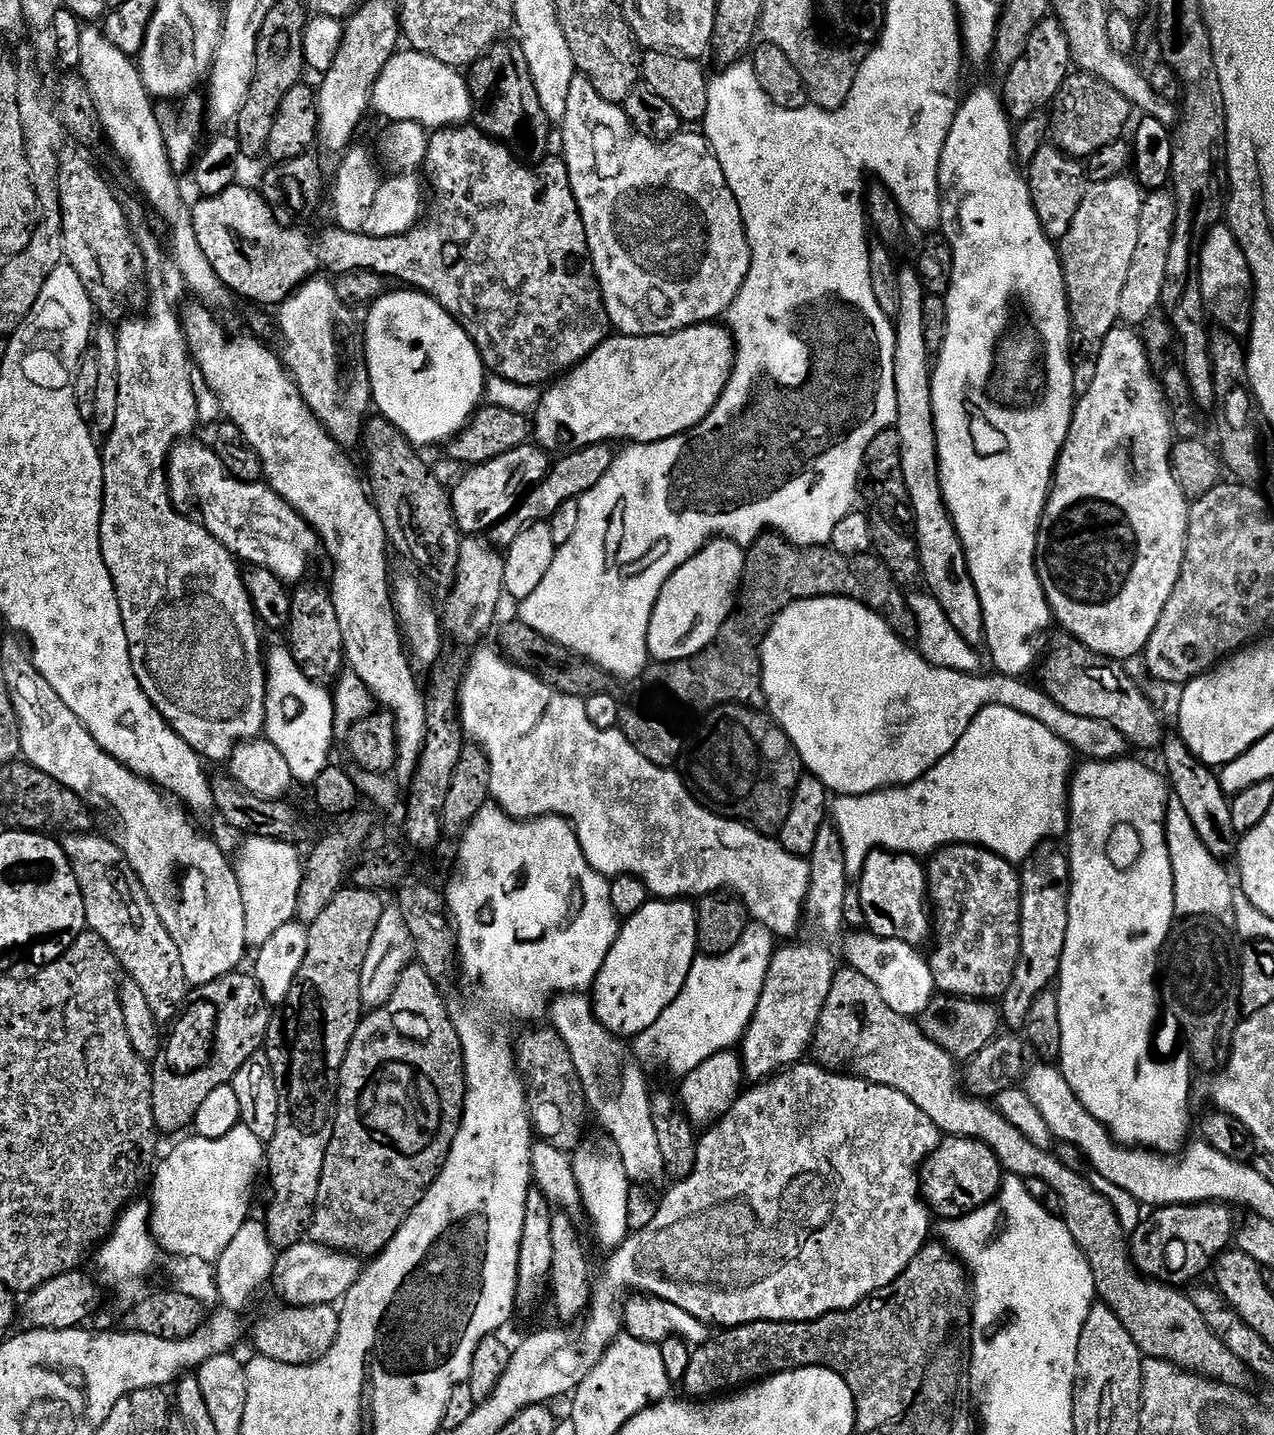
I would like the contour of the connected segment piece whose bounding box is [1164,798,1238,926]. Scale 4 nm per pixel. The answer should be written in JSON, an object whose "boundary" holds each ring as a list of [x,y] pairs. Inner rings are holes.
{"boundary":[[[1169,799],[1164,829],[1174,874],[1174,906],[1177,917],[1205,916],[1225,926],[1235,925],[1234,898],[1238,888],[1233,873],[1231,876],[1224,869],[1227,867],[1214,854],[1210,854],[1210,850],[1206,850],[1202,838],[1198,838],[1198,830],[1194,830],[1194,822],[1190,822],[1190,814],[1186,814],[1186,806],[1182,806],[1180,800]]]}

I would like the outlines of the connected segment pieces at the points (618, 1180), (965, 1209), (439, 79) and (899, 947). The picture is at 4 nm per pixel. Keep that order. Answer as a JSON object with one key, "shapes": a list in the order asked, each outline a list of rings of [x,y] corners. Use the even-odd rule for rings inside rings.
{"shapes":[[[[588,1152],[573,1157],[572,1169],[578,1180],[581,1205],[584,1212],[594,1222],[597,1240],[608,1250],[621,1247],[627,1240],[628,1228],[628,1194],[631,1182],[624,1170],[623,1163],[617,1155],[596,1154]]],[[[950,1136],[941,1139],[920,1169],[922,1199],[937,1217],[957,1220],[959,1216],[969,1216],[974,1210],[995,1200],[1005,1175],[1000,1159],[990,1146],[970,1138]]],[[[413,48],[393,53],[390,62],[383,68],[373,88],[372,108],[380,112],[390,122],[416,121],[427,130],[432,130],[432,116],[444,112],[444,92],[448,80],[465,80],[465,75],[455,68],[430,55],[424,55]],[[448,72],[448,76],[444,76]]],[[[867,930],[856,932],[844,944],[844,956],[850,967],[858,974],[866,974],[874,986],[878,986],[878,994],[886,998],[886,1006],[894,1010],[894,1014],[902,1014],[909,1018],[923,1016],[938,989],[932,977],[932,965],[927,959],[919,956],[917,949],[906,942],[883,940]]]]}

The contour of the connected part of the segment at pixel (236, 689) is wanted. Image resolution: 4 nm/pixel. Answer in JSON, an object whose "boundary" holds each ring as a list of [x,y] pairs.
{"boundary":[[[156,296],[152,300],[152,309],[148,316],[136,316],[124,325],[119,325],[118,342],[118,418],[114,428],[108,432],[102,444],[104,457],[104,509],[100,523],[100,545],[102,558],[106,562],[106,570],[110,570],[110,578],[114,582],[114,590],[118,594],[118,606],[122,610],[122,622],[126,626],[126,638],[130,646],[130,658],[134,666],[134,674],[142,686],[142,690],[154,702],[154,706],[164,715],[169,726],[188,743],[193,750],[199,752],[205,761],[227,761],[236,745],[245,740],[255,740],[264,732],[266,718],[266,690],[268,678],[266,675],[266,660],[260,656],[260,632],[252,600],[244,585],[241,565],[214,534],[205,530],[199,519],[192,520],[181,509],[172,505],[172,495],[168,493],[168,456],[172,453],[172,445],[193,435],[198,428],[196,419],[196,399],[192,385],[193,369],[190,367],[190,353],[187,338],[184,335],[184,325],[181,317],[172,309],[172,304],[164,296]]]}

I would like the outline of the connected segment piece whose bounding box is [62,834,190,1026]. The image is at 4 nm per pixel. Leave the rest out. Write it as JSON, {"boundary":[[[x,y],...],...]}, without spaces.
{"boundary":[[[68,834],[62,840],[64,853],[78,882],[78,890],[82,890],[87,927],[97,932],[102,942],[106,942],[106,946],[110,946],[110,950],[118,958],[123,975],[146,993],[150,1011],[154,1014],[157,1023],[161,1026],[171,1025],[180,1016],[189,999],[188,991],[190,991],[176,940],[170,938],[158,910],[154,910],[154,902],[150,902],[150,894],[146,894],[146,886],[142,886],[138,874],[130,866],[126,854],[122,854],[122,850],[116,845],[115,839],[108,837],[107,840],[104,836],[96,835]]]}

